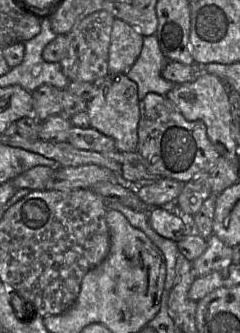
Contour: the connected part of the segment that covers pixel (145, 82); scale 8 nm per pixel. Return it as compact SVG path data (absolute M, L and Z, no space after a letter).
M155 34L144 36L139 57L125 73L137 84L139 101L148 93L166 95L175 86L175 83L162 76L162 70L168 62L160 50Z

